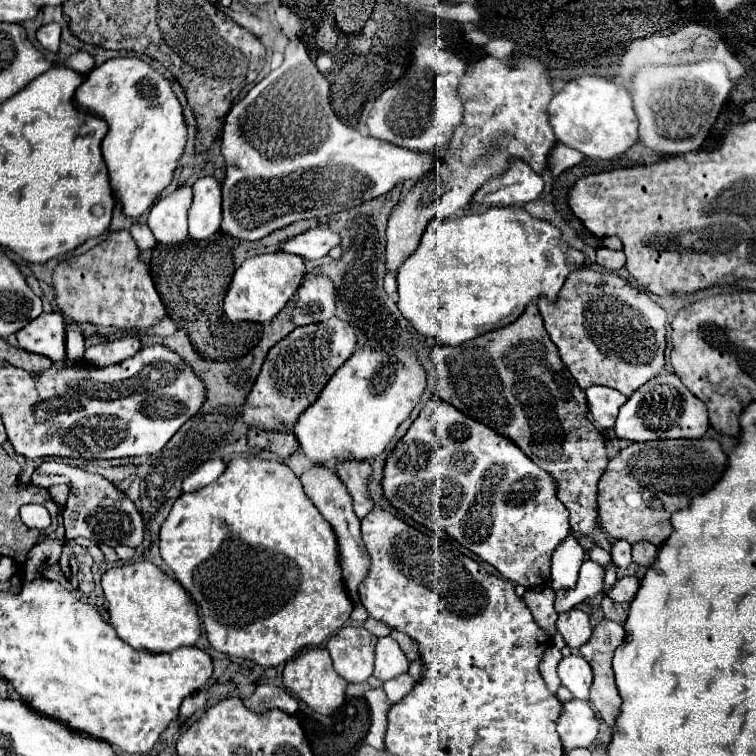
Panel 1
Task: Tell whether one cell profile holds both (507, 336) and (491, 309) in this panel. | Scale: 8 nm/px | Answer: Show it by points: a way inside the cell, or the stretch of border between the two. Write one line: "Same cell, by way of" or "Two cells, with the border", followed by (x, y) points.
Two cells, with the border (465, 343), (476, 337), (488, 334), (490, 331), (507, 327), (510, 323), (516, 322), (520, 315), (523, 314), (524, 309), (533, 302)

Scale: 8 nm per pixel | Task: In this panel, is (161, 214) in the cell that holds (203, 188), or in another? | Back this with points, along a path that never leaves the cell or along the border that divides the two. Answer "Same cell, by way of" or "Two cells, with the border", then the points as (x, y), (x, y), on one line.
Two cells, with the border (190, 237), (187, 224), (187, 214), (190, 210), (193, 201), (193, 191), (191, 186)

